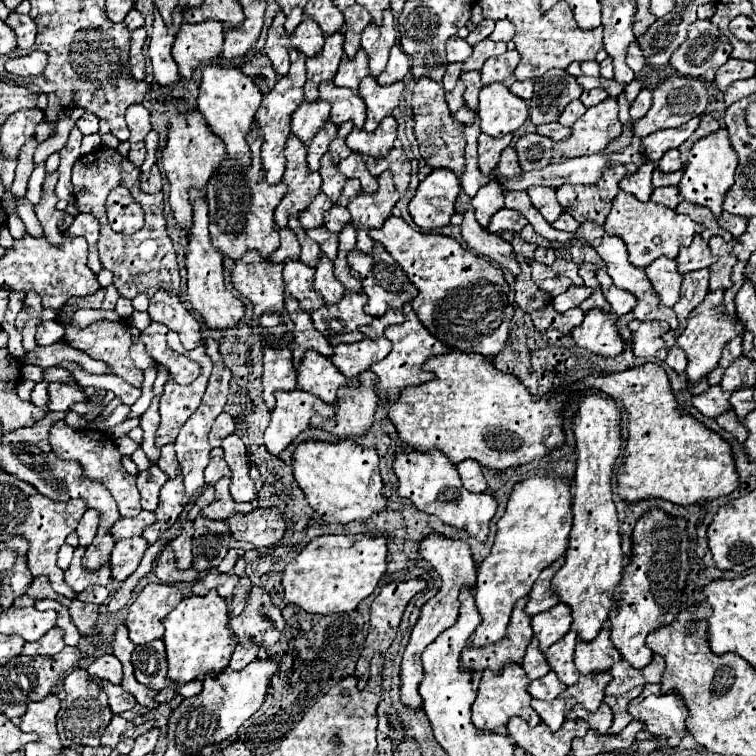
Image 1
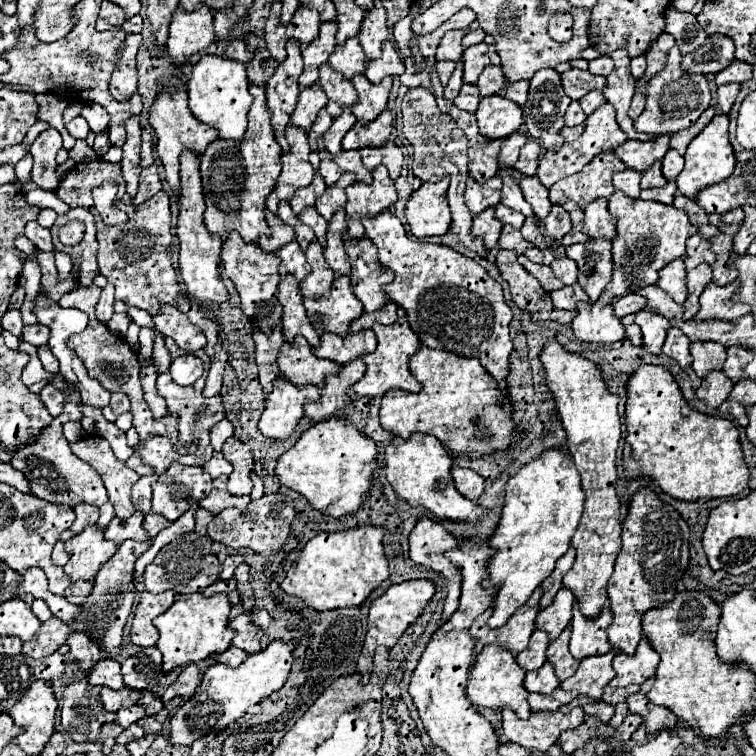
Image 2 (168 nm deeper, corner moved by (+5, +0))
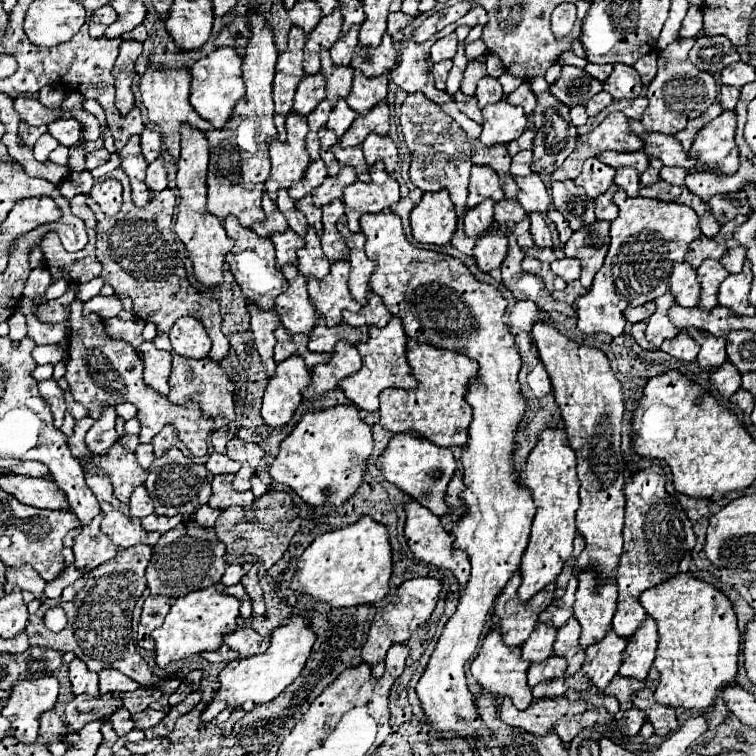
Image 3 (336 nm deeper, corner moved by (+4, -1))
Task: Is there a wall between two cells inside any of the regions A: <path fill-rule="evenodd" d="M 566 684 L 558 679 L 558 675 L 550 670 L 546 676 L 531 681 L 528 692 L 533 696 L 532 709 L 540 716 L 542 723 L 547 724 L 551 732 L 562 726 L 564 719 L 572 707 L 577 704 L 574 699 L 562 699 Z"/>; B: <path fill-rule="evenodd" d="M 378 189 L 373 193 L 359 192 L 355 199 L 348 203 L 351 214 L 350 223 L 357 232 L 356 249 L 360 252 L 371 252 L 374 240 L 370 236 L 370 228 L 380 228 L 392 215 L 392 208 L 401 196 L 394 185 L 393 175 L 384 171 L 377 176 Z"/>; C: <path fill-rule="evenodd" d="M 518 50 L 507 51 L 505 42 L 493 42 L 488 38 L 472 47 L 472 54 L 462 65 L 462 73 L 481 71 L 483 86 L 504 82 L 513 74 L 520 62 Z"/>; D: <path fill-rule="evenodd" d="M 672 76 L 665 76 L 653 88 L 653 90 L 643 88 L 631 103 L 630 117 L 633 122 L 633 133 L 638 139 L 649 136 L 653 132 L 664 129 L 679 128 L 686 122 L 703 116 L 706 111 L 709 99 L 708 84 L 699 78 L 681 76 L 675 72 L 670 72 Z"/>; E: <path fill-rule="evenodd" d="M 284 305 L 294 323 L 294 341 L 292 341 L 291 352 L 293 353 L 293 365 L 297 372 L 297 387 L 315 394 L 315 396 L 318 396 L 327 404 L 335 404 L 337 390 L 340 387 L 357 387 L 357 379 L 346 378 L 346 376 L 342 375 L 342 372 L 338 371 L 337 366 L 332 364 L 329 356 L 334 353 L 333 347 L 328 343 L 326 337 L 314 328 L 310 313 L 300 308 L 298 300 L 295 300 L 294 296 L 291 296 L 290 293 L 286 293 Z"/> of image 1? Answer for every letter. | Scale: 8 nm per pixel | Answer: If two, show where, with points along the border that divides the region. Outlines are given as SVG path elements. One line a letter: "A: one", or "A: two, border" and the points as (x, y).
A: two, border (560, 696), (552, 700), (533, 699)
B: one
C: two, border (507, 51), (498, 55), (492, 55), (483, 64), (481, 70)
D: two, border (652, 90), (650, 107), (642, 117), (635, 120)
E: two, border (328, 357), (314, 349), (309, 349), (301, 358), (297, 367)

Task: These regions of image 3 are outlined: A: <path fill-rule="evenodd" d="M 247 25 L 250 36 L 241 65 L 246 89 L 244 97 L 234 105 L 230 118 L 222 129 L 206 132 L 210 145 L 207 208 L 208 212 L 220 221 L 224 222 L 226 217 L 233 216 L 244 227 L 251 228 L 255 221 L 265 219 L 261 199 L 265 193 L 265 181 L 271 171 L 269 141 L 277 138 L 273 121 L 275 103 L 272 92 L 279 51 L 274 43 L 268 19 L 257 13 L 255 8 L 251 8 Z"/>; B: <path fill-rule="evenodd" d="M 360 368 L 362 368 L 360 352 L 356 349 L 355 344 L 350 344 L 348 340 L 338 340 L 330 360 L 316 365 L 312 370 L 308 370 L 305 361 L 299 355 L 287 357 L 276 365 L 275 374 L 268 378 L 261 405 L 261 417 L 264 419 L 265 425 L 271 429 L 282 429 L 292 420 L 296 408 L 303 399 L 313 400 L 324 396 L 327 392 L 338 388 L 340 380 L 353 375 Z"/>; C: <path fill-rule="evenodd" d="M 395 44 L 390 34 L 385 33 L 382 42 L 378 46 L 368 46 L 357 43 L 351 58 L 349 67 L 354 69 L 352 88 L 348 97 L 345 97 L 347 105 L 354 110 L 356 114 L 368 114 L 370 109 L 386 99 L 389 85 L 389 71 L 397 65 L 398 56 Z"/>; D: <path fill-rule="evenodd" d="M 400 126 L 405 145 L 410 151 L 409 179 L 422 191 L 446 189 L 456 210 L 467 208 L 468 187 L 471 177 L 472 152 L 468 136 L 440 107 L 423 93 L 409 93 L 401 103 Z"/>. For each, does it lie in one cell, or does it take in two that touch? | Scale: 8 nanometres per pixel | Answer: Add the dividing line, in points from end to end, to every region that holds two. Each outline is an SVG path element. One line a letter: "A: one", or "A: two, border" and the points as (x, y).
A: one
B: two, border (310, 370), (310, 380), (301, 392), (304, 398)
C: two, border (355, 70), (361, 71), (367, 76), (376, 76), (382, 72), (388, 72)
D: one

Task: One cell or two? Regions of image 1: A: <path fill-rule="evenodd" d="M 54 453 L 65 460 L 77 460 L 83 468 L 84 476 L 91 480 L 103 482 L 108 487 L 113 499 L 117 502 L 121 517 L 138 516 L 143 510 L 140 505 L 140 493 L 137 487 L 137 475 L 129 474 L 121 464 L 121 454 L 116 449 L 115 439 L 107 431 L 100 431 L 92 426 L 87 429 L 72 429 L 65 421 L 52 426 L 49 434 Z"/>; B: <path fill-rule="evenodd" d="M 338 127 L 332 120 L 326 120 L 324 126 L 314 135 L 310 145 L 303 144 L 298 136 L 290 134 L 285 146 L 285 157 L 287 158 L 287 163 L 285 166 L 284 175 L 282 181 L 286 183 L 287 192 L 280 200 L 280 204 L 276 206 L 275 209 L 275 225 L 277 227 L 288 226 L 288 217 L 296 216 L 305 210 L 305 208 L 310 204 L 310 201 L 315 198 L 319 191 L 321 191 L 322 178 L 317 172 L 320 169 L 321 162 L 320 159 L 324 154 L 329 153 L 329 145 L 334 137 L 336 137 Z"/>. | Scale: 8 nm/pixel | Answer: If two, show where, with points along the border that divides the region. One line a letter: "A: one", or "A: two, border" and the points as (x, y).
A: one
B: two, border (307, 145), (306, 165), (311, 170), (316, 171)

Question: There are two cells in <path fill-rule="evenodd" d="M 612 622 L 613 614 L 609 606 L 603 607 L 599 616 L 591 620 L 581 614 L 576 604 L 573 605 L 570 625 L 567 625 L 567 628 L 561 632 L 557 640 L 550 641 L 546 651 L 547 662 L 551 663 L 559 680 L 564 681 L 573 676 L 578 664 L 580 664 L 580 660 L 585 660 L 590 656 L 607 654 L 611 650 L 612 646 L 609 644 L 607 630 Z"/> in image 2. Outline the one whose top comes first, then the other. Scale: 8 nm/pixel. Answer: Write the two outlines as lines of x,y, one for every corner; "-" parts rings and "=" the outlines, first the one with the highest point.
576,604
573,605
568,646
573,658
580,661
590,656
607,654
612,648
607,637
612,622
613,614
609,606
603,607
599,616
591,620
581,614
=
567,625
567,628
561,632
561,635
557,640
552,640
546,651
547,662
550,662
554,668
555,675
559,680
564,681
575,674
580,661
573,658
571,652
569,652
571,627

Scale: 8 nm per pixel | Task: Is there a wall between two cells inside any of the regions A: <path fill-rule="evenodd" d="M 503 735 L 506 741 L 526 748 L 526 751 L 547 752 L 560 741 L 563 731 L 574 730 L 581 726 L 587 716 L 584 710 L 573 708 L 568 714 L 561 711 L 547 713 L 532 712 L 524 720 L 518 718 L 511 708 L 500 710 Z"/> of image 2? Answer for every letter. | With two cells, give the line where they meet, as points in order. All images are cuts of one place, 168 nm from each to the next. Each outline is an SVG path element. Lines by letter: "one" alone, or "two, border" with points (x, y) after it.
A: one

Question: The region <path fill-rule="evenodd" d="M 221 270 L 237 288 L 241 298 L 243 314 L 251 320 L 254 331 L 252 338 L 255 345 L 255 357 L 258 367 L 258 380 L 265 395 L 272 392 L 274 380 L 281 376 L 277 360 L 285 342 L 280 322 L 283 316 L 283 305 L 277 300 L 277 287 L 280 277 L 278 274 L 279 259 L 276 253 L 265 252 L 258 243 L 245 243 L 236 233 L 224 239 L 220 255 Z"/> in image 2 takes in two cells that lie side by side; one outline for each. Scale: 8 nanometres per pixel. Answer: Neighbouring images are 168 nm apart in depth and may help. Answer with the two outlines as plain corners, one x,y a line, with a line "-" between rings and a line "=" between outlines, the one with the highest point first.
236,233
228,235
224,239
220,255
222,261
221,270
237,288
241,298
243,314
251,320
252,326
265,335
272,334
273,329
280,325
283,316
283,305
277,300
277,287
280,277
278,274
279,259
276,253
265,252
258,243
245,243
=
277,325
272,334
265,335
254,328
252,338
255,345
255,357
258,367
258,380
265,395
272,392
274,380
281,376
277,360
285,342
282,327

